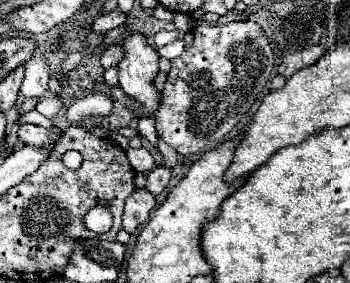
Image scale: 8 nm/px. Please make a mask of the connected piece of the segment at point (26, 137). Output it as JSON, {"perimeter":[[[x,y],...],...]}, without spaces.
{"perimeter":[[[22,124],[18,128],[18,138],[24,142],[24,144],[32,144],[32,146],[42,146],[48,142],[48,136],[54,134],[52,130],[46,130],[46,128],[40,128],[40,126],[34,126],[34,124]]]}

